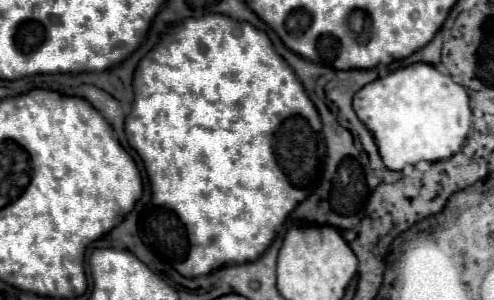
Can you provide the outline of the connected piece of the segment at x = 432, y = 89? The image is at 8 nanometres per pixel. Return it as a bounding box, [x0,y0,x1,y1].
[353,63,471,171]

